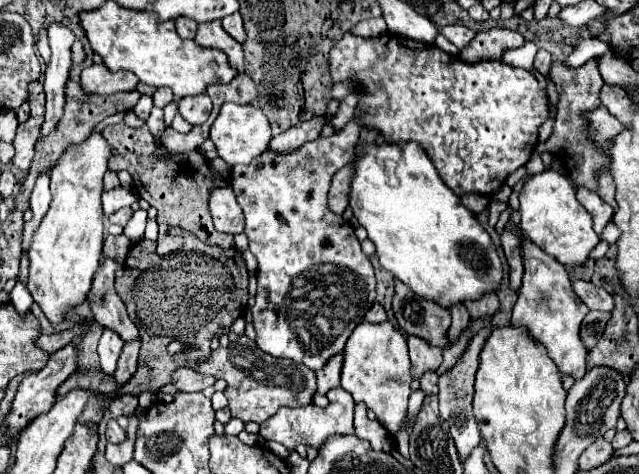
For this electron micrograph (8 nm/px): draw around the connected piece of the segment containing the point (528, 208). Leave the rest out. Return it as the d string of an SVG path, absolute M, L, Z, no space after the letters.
M545 169L543 173L531 175L519 193L519 227L523 233L539 245L547 255L553 255L563 265L581 265L587 261L591 249L599 243L599 235L593 231L593 219L587 209L577 201L577 187L573 181L555 169Z

